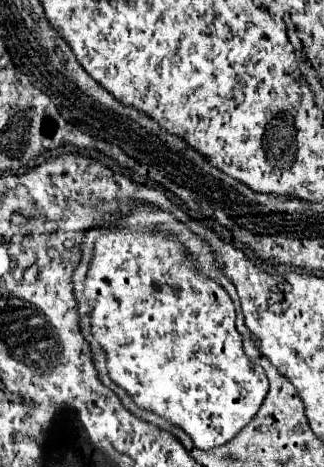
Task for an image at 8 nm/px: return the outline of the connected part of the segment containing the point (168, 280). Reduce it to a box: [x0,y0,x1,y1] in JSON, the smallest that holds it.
[84,228,268,450]

